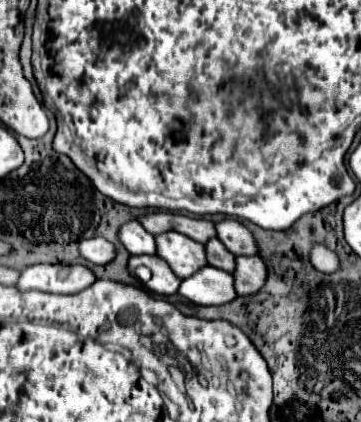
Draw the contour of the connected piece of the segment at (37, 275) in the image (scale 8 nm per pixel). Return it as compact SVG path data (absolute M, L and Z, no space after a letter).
M35 264L21 272L19 290L41 290L51 294L75 294L95 282L95 274L87 266L69 264Z

